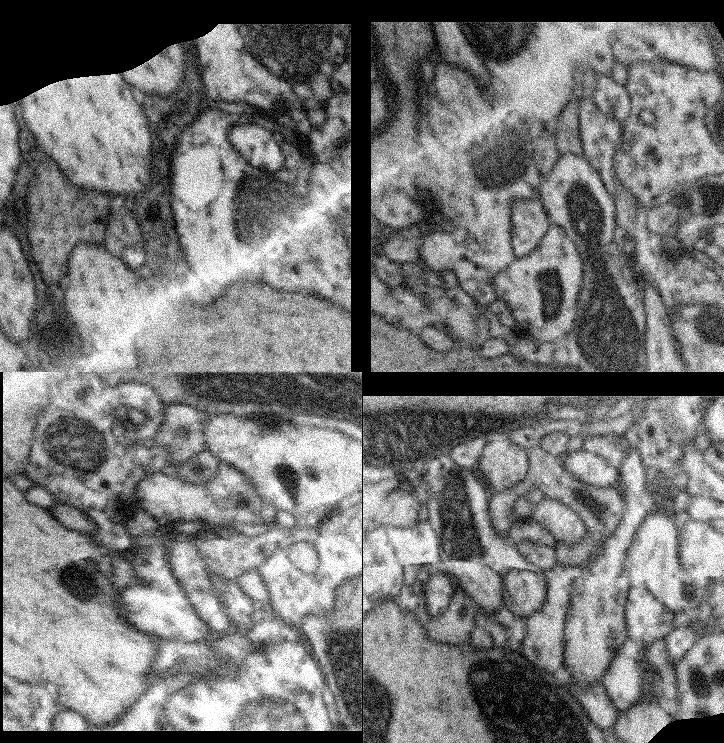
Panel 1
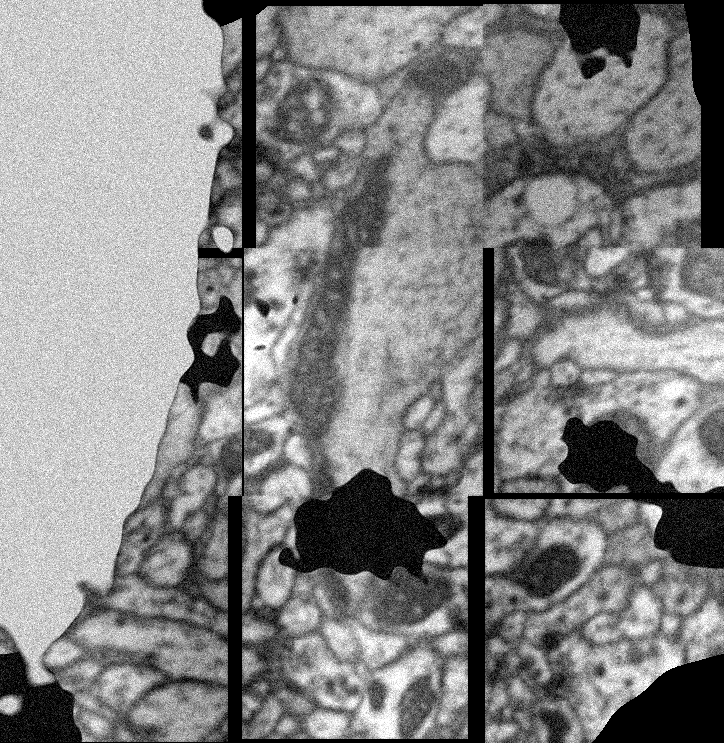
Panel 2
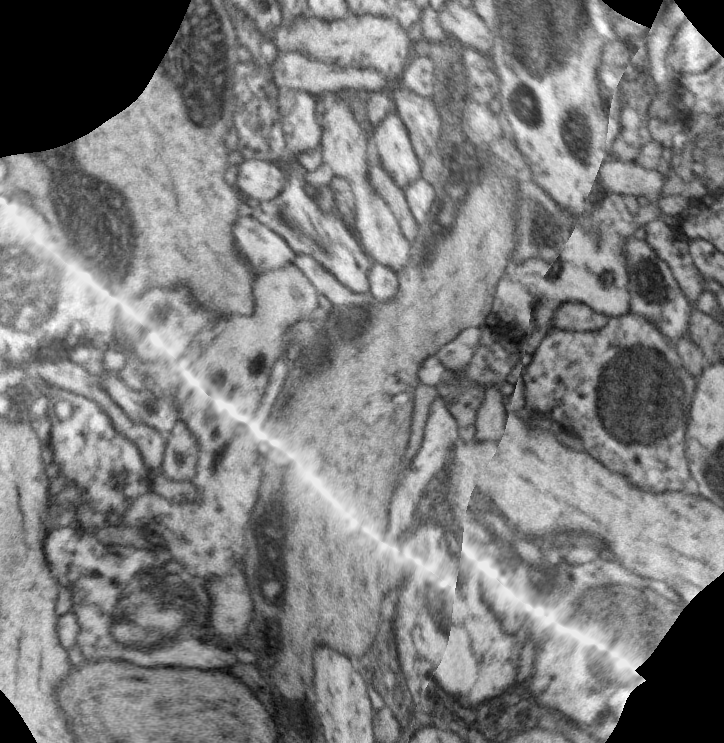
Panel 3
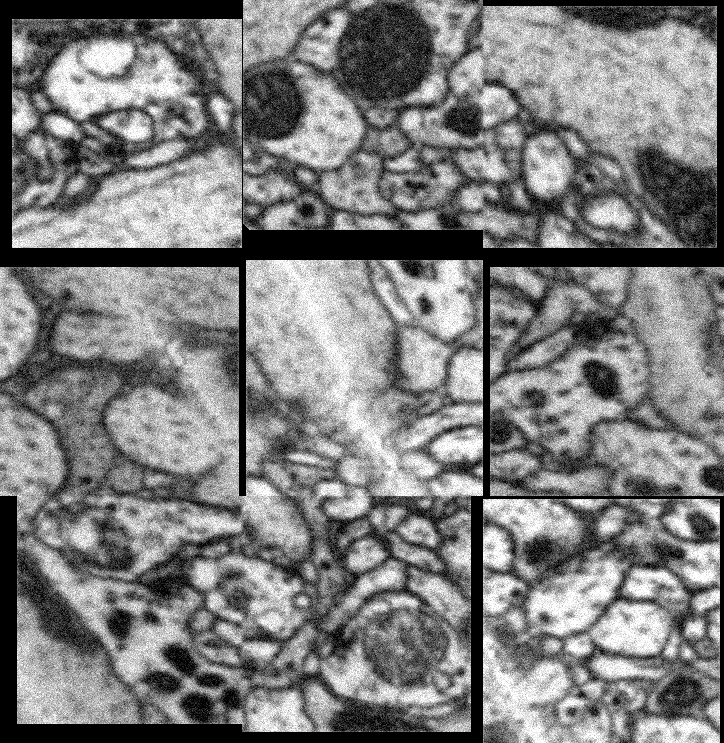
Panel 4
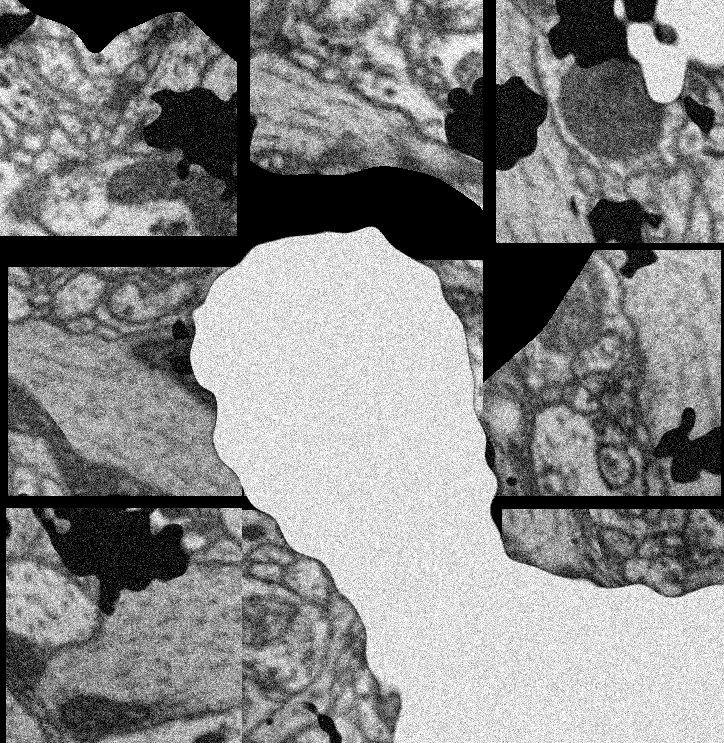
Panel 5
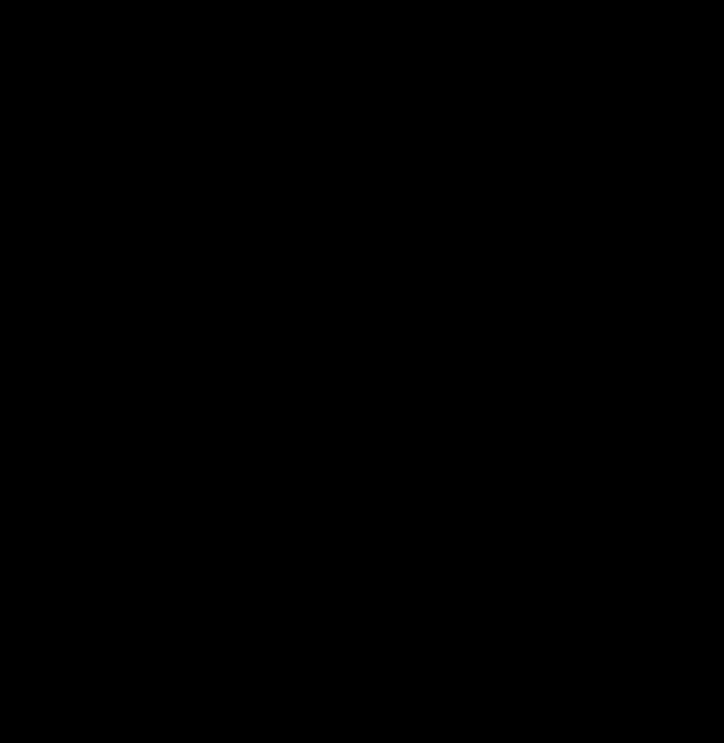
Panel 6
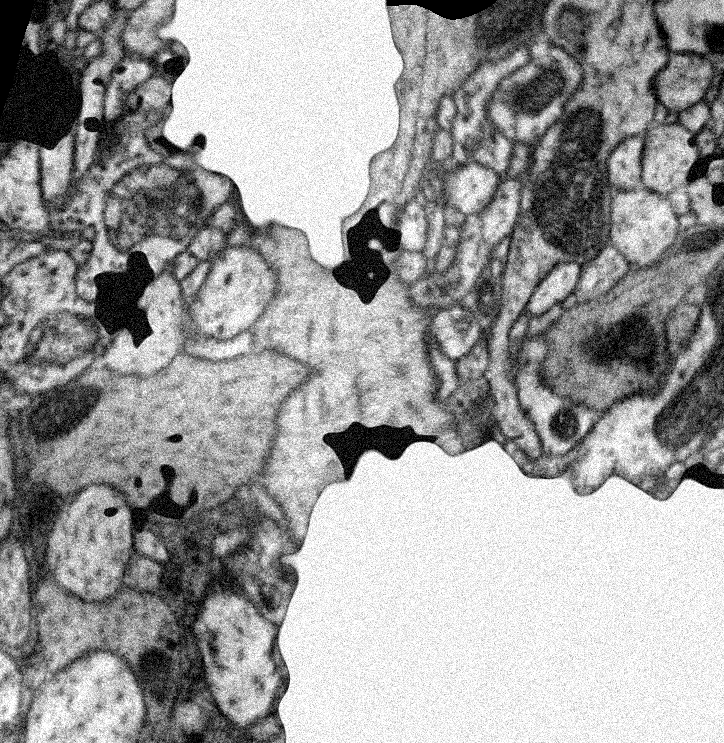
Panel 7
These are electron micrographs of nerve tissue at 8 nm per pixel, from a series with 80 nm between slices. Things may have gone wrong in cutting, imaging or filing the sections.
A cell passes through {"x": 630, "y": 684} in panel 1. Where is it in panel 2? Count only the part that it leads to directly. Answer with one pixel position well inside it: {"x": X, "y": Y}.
{"x": 57, "y": 652}

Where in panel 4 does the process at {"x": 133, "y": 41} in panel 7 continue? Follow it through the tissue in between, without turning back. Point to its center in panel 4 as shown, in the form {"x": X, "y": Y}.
{"x": 433, "y": 588}

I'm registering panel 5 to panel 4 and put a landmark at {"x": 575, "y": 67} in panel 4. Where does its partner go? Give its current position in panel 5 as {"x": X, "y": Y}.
{"x": 35, "y": 367}

